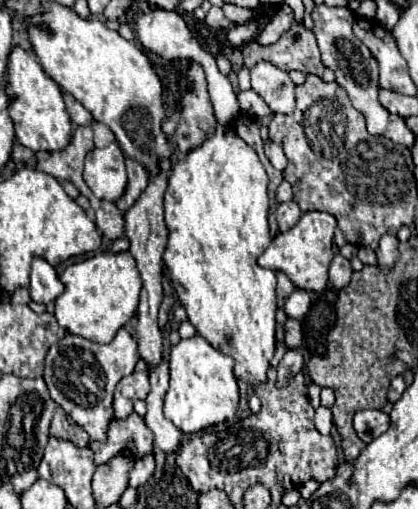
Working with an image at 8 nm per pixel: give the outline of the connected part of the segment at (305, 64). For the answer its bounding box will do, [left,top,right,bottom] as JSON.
[243,22,325,76]

